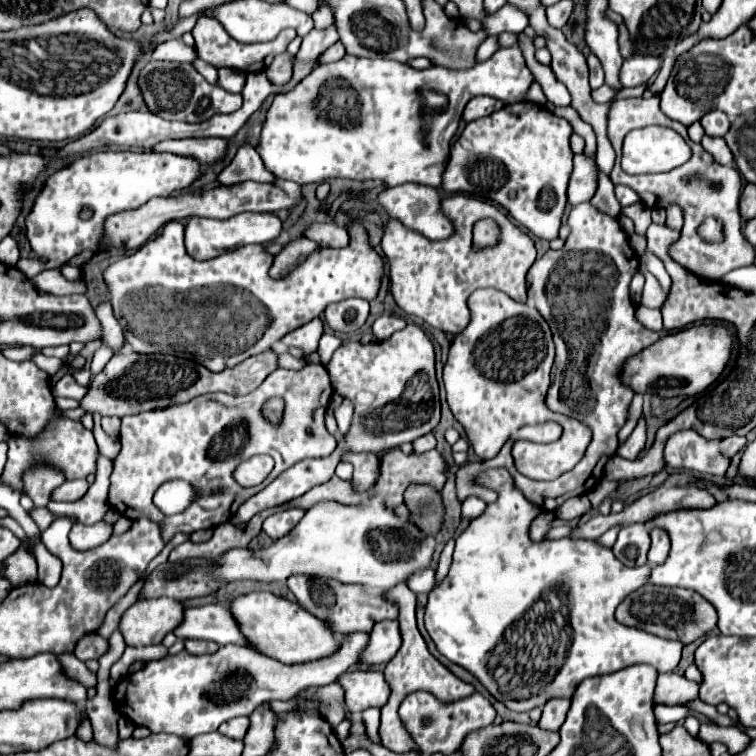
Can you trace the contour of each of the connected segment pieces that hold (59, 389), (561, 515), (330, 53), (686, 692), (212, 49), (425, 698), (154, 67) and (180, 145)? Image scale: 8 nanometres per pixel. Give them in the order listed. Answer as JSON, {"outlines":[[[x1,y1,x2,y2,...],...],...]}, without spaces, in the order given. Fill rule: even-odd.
{"outlines":[[[66,373,62,379,58,379,54,385,52,385,52,395,54,397,70,397,70,399,76,399,80,401,80,397,86,395,86,387,78,385,74,381,74,377,70,373]],[[586,495,582,497,572,497,570,501,564,501,560,509,556,509,556,517,558,519,566,519,566,521,572,521,576,517,582,517,584,513,588,513,590,509,590,501]],[[336,41,336,43,320,57,320,61,322,61,322,63,326,63,326,61,338,61,344,53,346,53,346,51,344,51,344,45,342,45,340,41]],[[668,673,658,677,654,699,660,705,684,705,686,701,698,697,698,685,680,677,676,673]],[[200,17,198,25,192,29,192,35,196,39,196,53,200,59,204,59,206,63,214,65,216,69,220,67,228,67,228,69,238,69,242,73,258,73,262,69,266,69,272,59,280,53,284,53,286,45,296,37,296,31,282,31,280,37,268,41,268,43,238,43,236,39,232,39,226,29,222,29,222,25,218,25,218,21,210,19,210,17]],[[428,691,410,693,410,697,406,697,402,701,398,715,402,717,402,725,406,727,406,731,410,733,410,737,414,739,414,743,418,745,422,755,424,753,432,755,432,753,440,753,440,751,442,751,442,755,454,753,458,749,458,743,462,743,462,737,466,737,466,733,470,733,470,729,482,729,484,725,494,723,494,717,496,717,492,703,486,697,482,697,480,693,472,693,470,697,464,697,460,701,442,703],[424,717,428,717,432,723,422,725]],[[150,61,142,71,138,85,144,93,144,101,148,109,168,121,186,121,186,123,202,123,210,119,214,113,232,113,242,107,240,93,226,93,216,85,208,83,190,63,172,63,172,61],[178,75,178,81,168,81]],[[210,137,210,139,168,139,160,141,152,147,154,151,178,153,182,157,196,157,204,165,214,165,222,159,226,151,226,139]]]}

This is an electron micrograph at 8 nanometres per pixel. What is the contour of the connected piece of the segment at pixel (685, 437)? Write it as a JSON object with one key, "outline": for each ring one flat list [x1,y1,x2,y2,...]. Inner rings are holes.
{"outline":[[686,429,668,437,664,445,664,463,668,469,724,477,730,457,722,453,722,441,704,439,696,431]]}

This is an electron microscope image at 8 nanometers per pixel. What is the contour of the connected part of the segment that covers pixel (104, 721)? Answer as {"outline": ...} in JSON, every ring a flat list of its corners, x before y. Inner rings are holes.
{"outline":[[98,677,98,693,96,697,88,699,86,703,86,713,92,721,92,729,94,729,94,741,102,743,102,745,110,745,114,747,118,741,118,727,116,721,120,717,120,713,114,709,114,701,112,701,112,689,114,689,114,681,110,681,108,677]]}

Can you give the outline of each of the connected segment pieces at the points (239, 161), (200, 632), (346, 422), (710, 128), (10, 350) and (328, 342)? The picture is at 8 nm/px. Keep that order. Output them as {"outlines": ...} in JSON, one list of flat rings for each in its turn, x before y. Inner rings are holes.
{"outlines":[[[244,145,238,149,236,157,218,173,216,181,220,185,236,185,242,181,256,181,256,183,272,183,276,177,266,173,262,159,258,157,252,145]],[[204,605,184,611,182,623,172,631,178,639,202,639,214,641,218,645,238,643,248,645,248,641,238,633,238,623,224,605]],[[342,401,342,405,338,405,334,409,334,415,336,415,336,421,338,421,338,435,346,435,348,427,350,427,350,421,352,421,352,405,350,401]],[[708,113,706,117,702,117,702,127,706,131,706,135,710,137,724,137,726,135,726,129,730,127,730,119,722,113]],[[22,345,22,347,6,347,4,353,6,353,6,357,10,357,10,359,14,359,14,361,28,361,28,359,32,359,34,355,38,355,40,351,34,349,34,347]],[[324,333,320,339,320,347,318,347,318,355,320,355,320,363,326,365,326,361,330,361,334,349,338,349,338,345,342,345,342,341,334,335,334,333]]]}

